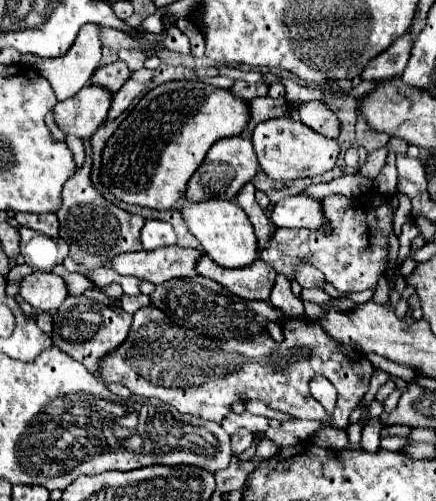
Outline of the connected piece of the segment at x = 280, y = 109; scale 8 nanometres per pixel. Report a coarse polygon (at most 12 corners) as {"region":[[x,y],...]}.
{"region":[[258,97],[250,101],[252,131],[258,123],[290,113],[284,97]]}

